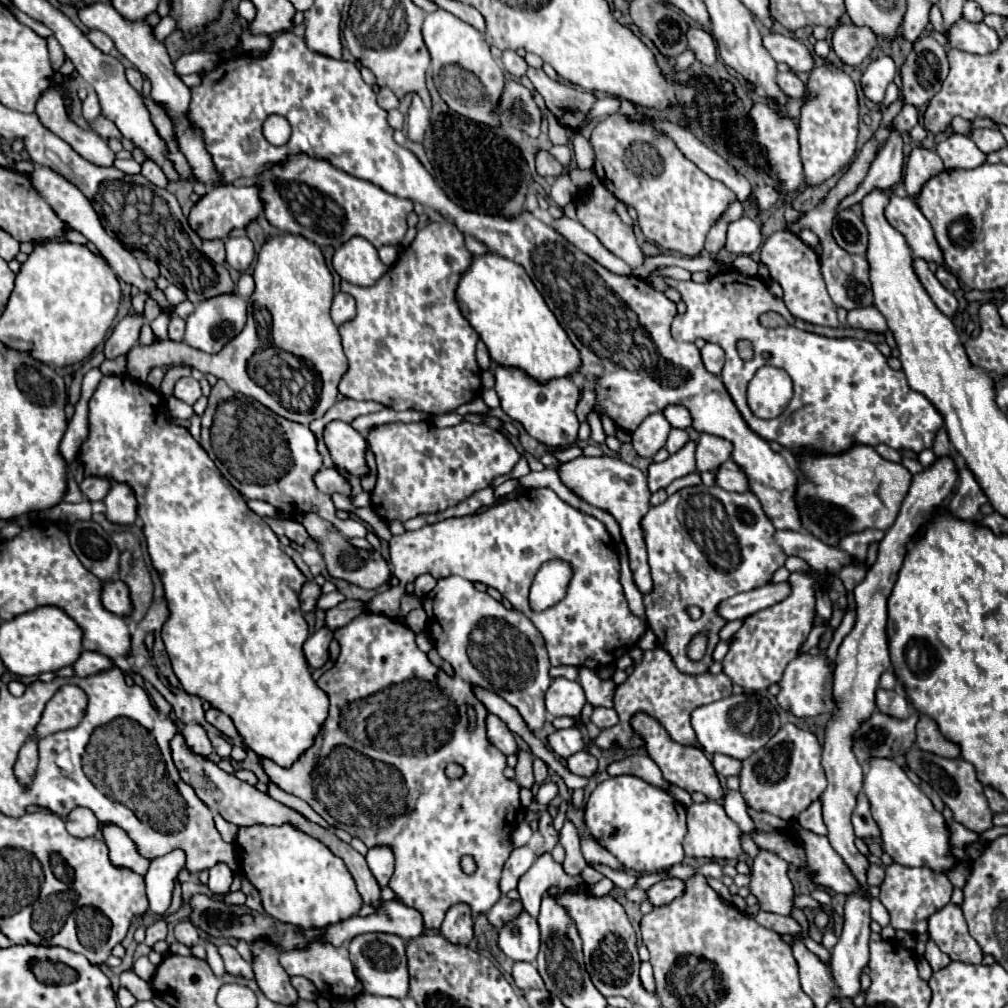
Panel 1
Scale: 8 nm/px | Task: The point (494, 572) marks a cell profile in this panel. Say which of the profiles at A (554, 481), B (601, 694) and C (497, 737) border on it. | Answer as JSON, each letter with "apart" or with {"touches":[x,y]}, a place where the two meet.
{"A":{"touches":[575,508]},"B":{"touches":[588,667]},"C":"apart"}

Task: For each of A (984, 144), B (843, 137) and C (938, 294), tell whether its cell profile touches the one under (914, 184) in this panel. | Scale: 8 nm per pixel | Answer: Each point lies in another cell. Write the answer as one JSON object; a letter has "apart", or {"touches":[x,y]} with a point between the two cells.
{"A":"apart","B":"apart","C":"apart"}

